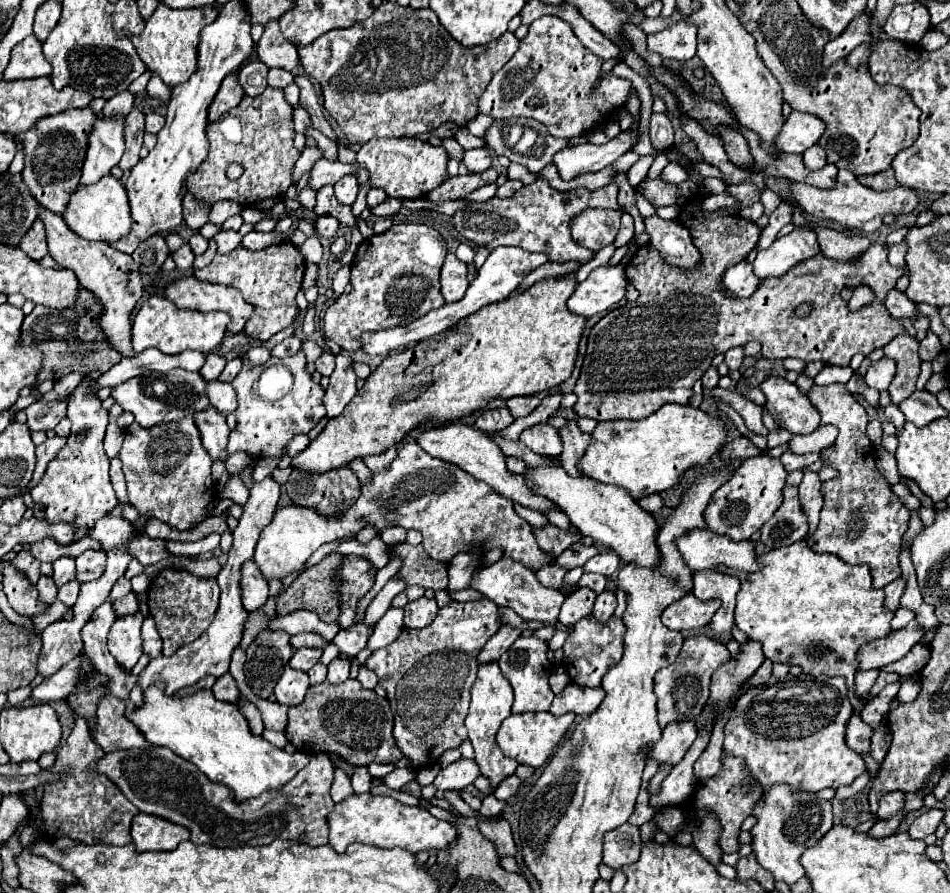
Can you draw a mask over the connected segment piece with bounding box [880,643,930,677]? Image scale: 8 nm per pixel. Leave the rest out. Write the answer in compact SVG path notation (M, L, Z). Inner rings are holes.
M917 643L913 648L897 663L889 665L889 667L882 667L881 671L895 671L900 676L912 676L927 664L930 658L929 648L920 643Z

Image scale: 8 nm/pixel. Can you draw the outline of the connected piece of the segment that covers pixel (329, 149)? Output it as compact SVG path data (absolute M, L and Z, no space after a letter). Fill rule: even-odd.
M309 129L309 135L313 135L313 139L317 141L317 146L322 149L324 153L324 158L332 162L338 160L338 149L336 143L329 141L327 137L323 137L323 133L319 133L319 131L315 131L315 129Z

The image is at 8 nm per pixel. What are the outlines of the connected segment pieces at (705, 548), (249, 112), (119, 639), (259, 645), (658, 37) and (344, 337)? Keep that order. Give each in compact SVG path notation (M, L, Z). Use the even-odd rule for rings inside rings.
M691 529L675 541L691 571L713 569L717 563L737 571L757 569L757 555L751 541L735 543L727 535L715 535L709 529Z
M267 87L259 97L245 95L243 101L229 111L229 115L239 129L239 137L229 139L219 121L207 127L211 151L201 167L197 167L197 171L187 179L187 191L199 203L231 199L245 207L251 207L255 201L265 197L281 197L287 187L293 185L291 167L299 159L299 151L293 147L293 107L287 103L283 89ZM231 163L239 163L243 167L243 175L237 181L231 181L225 173Z
M135 613L119 617L109 631L109 653L117 659L117 663L125 671L131 671L143 653L141 625L143 625L143 615Z
M263 631L247 649L245 677L249 687L263 699L273 693L281 671L289 663L293 647L283 631Z
M675 23L661 33L647 35L647 51L667 59L687 61L697 51L697 27L689 23Z
M397 223L381 235L361 241L351 267L353 291L329 305L323 317L325 337L345 351L357 351L361 331L405 325L441 307L445 299L439 291L439 271L445 255L447 243L439 231L421 223Z

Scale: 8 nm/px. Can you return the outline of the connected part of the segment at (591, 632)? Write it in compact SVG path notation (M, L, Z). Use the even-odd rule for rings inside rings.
M589 615L585 619L581 619L577 625L573 625L571 635L567 637L563 651L563 665L571 677L573 683L577 685L585 685L585 687L597 687L603 679L603 675L609 671L609 667L613 667L615 663L621 661L623 657L623 635L625 635L627 627L621 619L609 619L609 623L595 623L595 619Z

